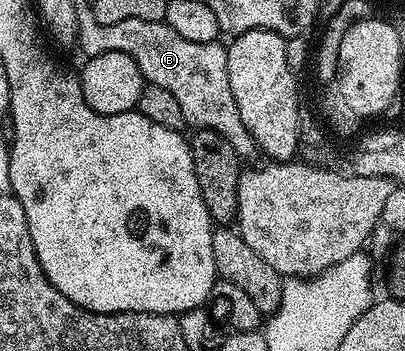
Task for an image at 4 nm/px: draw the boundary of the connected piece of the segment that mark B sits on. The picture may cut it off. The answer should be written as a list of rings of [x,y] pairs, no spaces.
[[[137,17],[129,18],[129,32],[101,32],[99,22],[92,18],[82,19],[77,29],[77,44],[85,51],[86,57],[98,56],[104,52],[127,54],[137,63],[148,83],[163,86],[163,90],[171,90],[171,94],[175,94],[175,99],[183,109],[185,123],[190,129],[210,128],[223,134],[223,138],[227,138],[227,142],[231,142],[231,146],[235,146],[238,156],[242,158],[258,155],[257,143],[254,142],[253,135],[249,133],[247,126],[243,126],[243,118],[239,118],[239,108],[235,106],[235,98],[231,94],[231,82],[227,78],[227,54],[224,43],[187,42],[187,38],[179,38],[179,34],[175,34],[175,30],[171,30],[166,23],[147,21]]]

